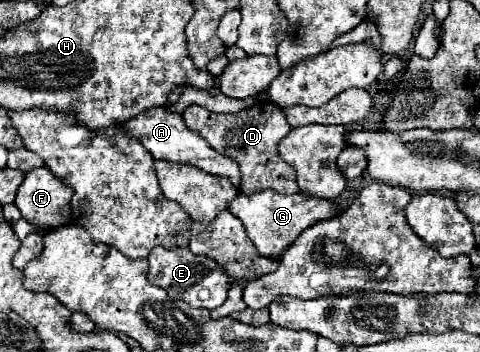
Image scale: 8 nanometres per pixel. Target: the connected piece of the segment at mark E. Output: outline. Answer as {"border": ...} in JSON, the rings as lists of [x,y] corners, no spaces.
{"border":[[[155,246],[147,260],[149,260],[149,272],[147,272],[149,282],[165,288],[171,298],[185,300],[193,308],[207,308],[207,310],[213,310],[227,300],[227,292],[231,288],[231,276],[227,276],[219,266],[219,262],[215,262],[213,258],[193,254],[189,246],[175,246],[175,248]]]}

